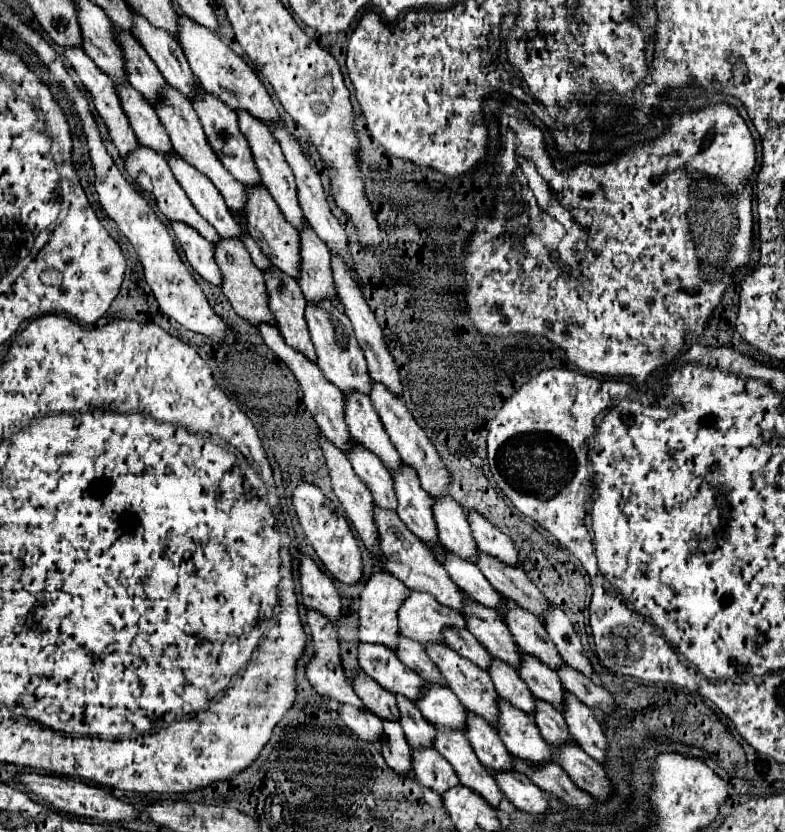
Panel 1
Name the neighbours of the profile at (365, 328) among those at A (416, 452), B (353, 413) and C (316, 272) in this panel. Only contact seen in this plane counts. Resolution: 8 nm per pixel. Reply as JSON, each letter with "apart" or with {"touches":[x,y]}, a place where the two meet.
{"A":{"touches":[387,389]},"B":"apart","C":{"touches":[333,279]}}

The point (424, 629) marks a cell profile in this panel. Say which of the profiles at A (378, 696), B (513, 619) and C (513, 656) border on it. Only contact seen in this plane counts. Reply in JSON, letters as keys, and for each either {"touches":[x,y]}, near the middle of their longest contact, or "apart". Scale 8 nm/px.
{"A":"apart","B":"apart","C":{"touches":[464,621]}}

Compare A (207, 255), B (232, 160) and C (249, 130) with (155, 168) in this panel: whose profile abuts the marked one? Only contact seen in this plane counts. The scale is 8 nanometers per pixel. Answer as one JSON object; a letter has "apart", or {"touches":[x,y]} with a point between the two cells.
{"A":{"touches":[195,229]},"B":"apart","C":"apart"}

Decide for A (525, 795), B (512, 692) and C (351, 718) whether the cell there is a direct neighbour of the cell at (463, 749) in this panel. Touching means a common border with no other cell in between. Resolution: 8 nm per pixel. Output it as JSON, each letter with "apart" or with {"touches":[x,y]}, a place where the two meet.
{"A":{"touches":[499,786]},"B":"apart","C":"apart"}

